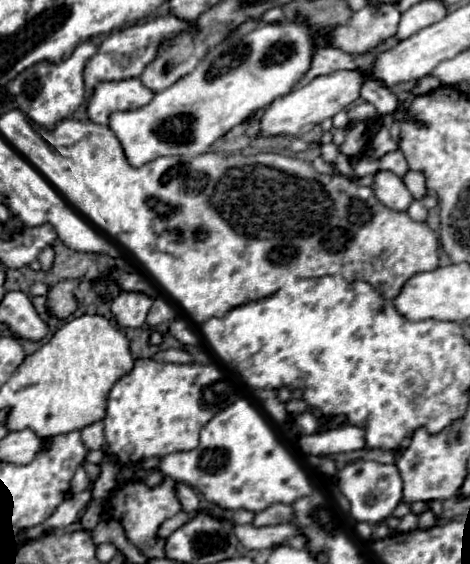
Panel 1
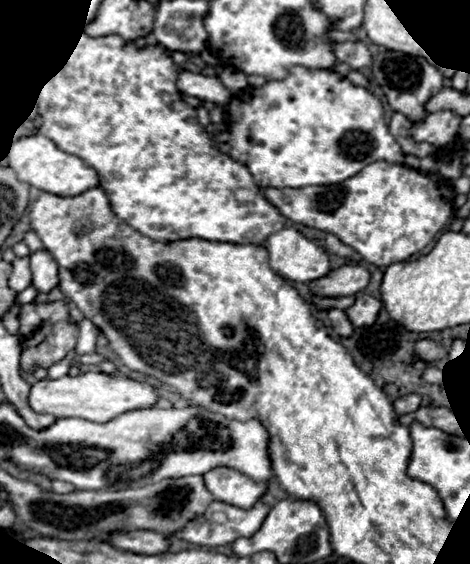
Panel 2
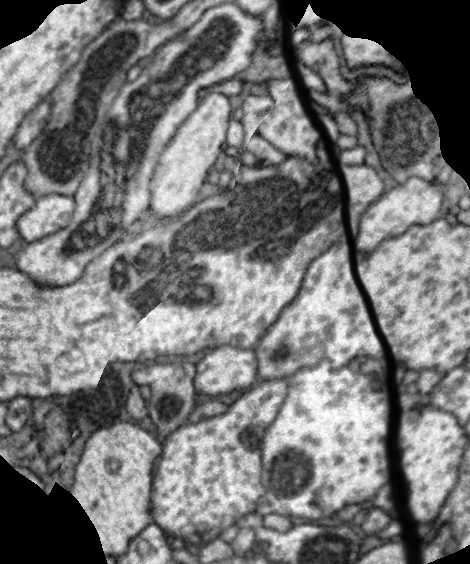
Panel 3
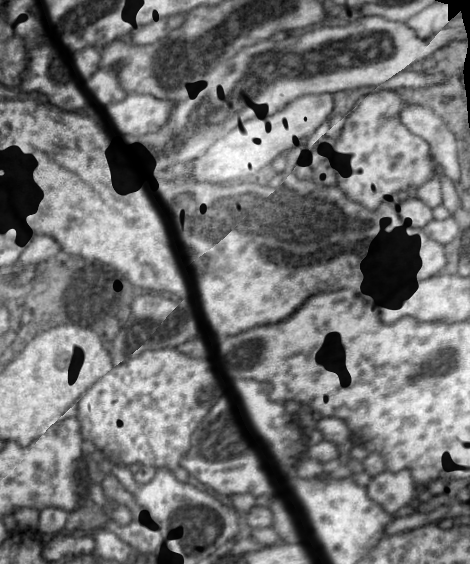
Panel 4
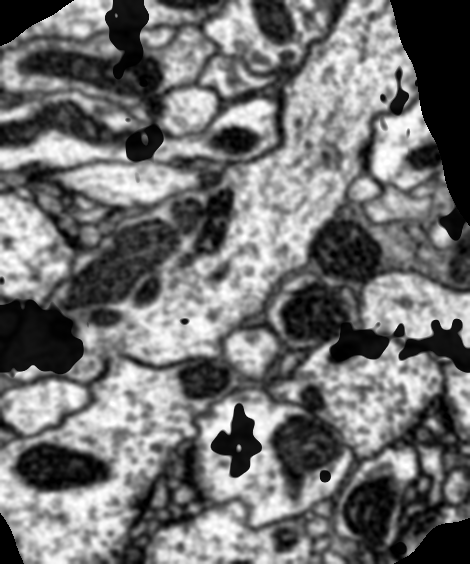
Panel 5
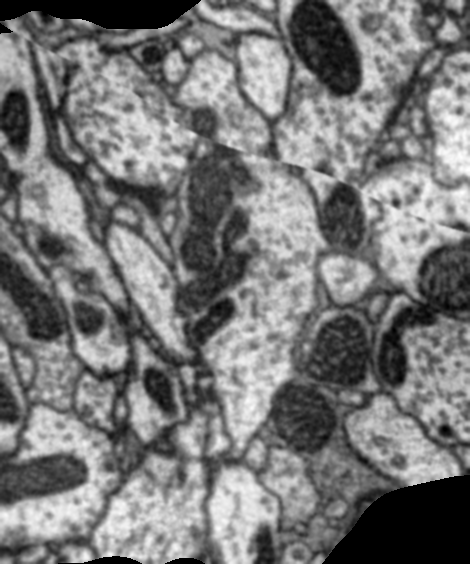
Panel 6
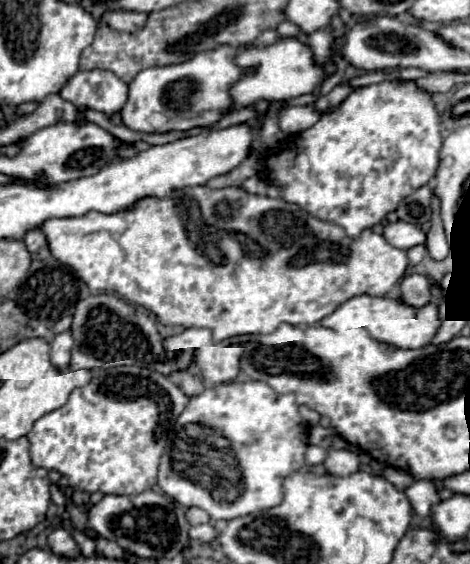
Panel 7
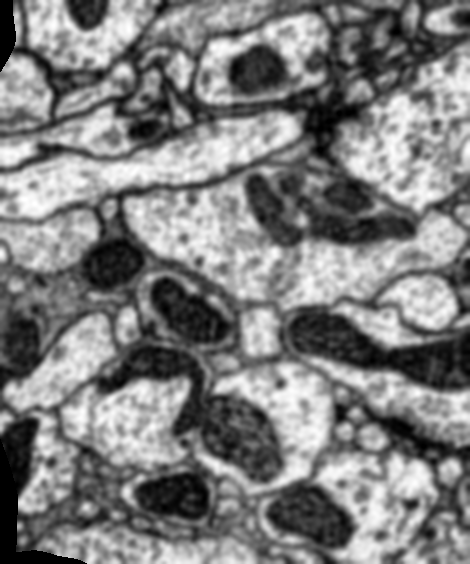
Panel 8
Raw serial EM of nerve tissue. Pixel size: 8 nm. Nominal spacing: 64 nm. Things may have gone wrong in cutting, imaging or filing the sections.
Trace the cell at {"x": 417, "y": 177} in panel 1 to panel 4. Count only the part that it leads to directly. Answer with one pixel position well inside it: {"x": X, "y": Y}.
{"x": 430, "y": 193}

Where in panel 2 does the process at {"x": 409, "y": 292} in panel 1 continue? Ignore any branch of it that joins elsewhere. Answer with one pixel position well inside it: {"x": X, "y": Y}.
{"x": 38, "y": 162}

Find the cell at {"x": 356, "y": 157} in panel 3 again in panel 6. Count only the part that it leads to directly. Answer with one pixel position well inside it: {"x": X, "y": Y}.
{"x": 191, "y": 45}

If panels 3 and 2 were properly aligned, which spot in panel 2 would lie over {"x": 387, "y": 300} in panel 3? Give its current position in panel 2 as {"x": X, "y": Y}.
{"x": 137, "y": 133}

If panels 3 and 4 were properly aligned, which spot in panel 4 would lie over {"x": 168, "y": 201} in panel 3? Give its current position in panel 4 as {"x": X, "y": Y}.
{"x": 230, "y": 161}

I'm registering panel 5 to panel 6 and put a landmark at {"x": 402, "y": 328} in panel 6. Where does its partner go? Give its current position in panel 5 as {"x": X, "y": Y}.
{"x": 319, "y": 380}

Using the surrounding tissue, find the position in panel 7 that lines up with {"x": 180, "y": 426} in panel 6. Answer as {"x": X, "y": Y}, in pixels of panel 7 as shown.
{"x": 55, "y": 170}

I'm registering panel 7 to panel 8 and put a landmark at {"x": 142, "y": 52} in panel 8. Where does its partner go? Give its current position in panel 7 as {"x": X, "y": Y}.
{"x": 74, "y": 81}

